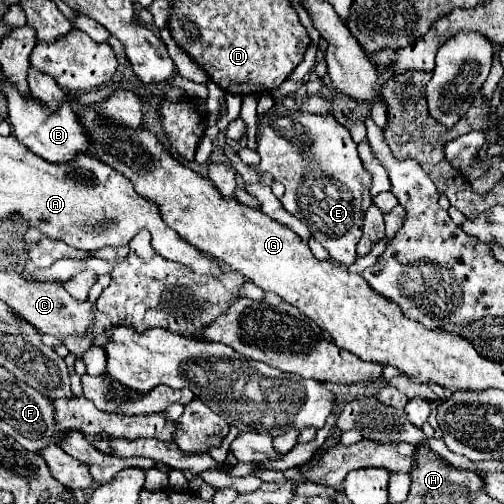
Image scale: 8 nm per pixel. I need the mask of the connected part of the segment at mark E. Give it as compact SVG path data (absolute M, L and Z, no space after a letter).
M276 103L270 111L266 111L256 121L258 133L258 153L260 153L260 182L271 185L273 180L280 181L286 187L280 203L284 209L296 219L304 221L310 233L328 249L330 257L350 267L356 259L356 245L362 237L362 221L364 213L370 207L370 177L364 171L362 161L356 151L356 143L350 137L350 131L342 127L332 115L308 115L308 113L292 113L282 103Z

